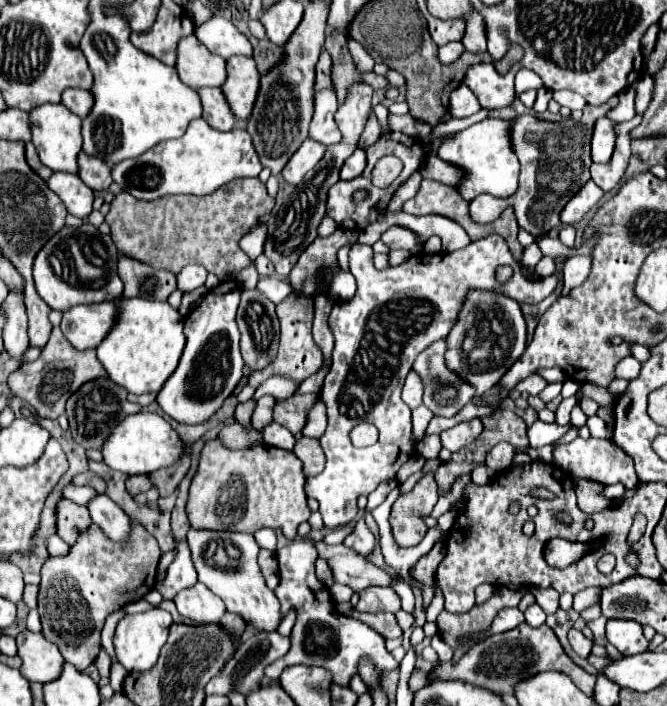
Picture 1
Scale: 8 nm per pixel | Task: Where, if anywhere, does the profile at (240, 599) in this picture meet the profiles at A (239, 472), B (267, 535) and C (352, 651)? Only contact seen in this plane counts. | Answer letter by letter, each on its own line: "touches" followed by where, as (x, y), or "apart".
A: touches (220, 530)
B: touches (256, 541)
C: touches (279, 603)

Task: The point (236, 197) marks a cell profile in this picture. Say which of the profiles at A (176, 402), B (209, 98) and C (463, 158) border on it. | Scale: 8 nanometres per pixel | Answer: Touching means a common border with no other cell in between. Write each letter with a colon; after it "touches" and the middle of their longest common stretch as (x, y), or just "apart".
A: touches (227, 281)
B: apart
C: apart

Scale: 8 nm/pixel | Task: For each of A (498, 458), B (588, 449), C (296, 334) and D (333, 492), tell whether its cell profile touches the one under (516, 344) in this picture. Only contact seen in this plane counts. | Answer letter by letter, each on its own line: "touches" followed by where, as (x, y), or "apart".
A: apart
B: apart
C: apart
D: touches (480, 290)

